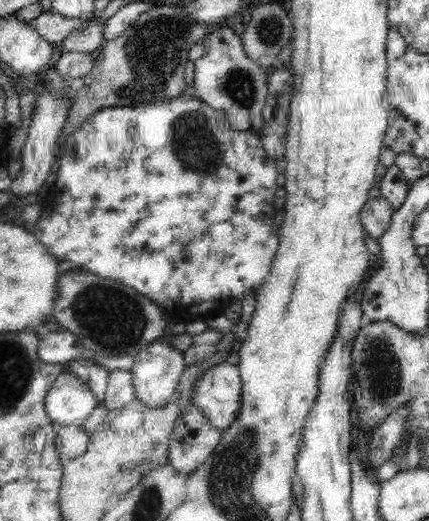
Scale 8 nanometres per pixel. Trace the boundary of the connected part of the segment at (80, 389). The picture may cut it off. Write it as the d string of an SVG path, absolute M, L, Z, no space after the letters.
M64 370L52 381L51 388L47 390L44 397L44 406L49 419L56 427L58 426L79 426L86 422L87 418L99 404L97 397L89 390L90 386L69 370Z

